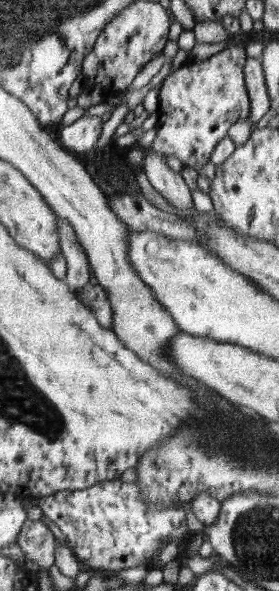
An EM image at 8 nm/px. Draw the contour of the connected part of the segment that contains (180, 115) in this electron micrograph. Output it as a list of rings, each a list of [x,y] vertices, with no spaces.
[[[228,46],[222,52],[208,57],[203,61],[192,61],[177,70],[171,71],[161,83],[160,100],[158,108],[158,134],[149,149],[159,154],[174,155],[184,168],[202,169],[211,161],[211,153],[219,142],[227,137],[227,131],[236,121],[249,119],[250,99],[246,91],[243,75],[244,60],[247,58],[245,49]]]

